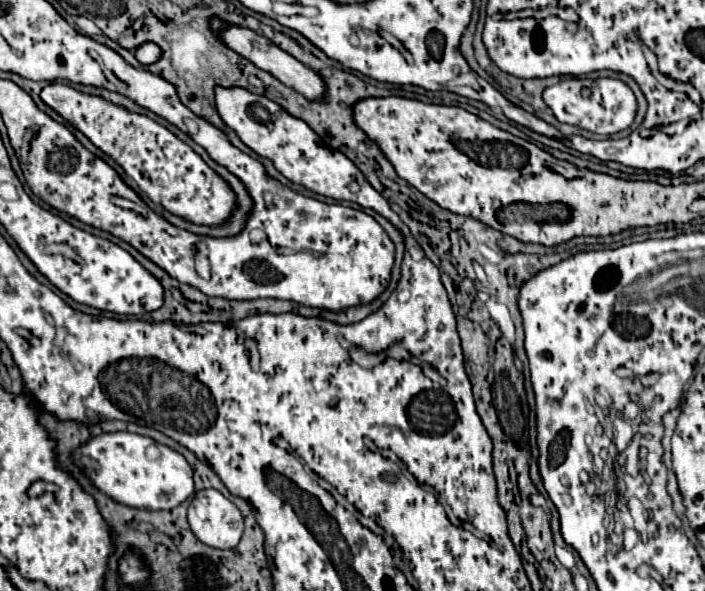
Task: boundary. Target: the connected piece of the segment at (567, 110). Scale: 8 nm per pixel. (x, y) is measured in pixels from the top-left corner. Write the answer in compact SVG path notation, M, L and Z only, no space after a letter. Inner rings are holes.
M564 79L544 89L544 103L552 109L560 123L576 125L590 133L614 135L632 125L636 115L636 97L620 79Z

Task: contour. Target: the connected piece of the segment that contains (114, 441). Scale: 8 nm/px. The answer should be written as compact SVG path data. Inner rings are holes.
M108 433L92 439L90 443L80 447L82 455L98 461L100 465L100 491L124 503L128 507L138 509L174 509L184 503L194 493L192 483L192 467L188 461L174 449L160 445L160 457L148 459L146 447L156 445L154 439L142 437L136 433Z

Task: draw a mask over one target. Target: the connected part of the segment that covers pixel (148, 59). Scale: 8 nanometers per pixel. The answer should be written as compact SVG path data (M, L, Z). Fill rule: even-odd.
M144 43L134 51L134 55L142 65L150 65L156 59L160 59L160 47L156 47L154 43Z

